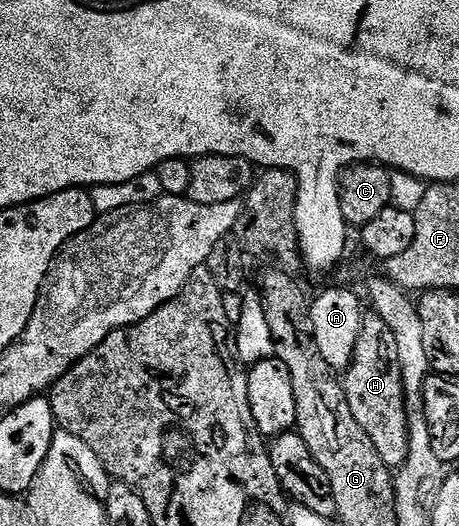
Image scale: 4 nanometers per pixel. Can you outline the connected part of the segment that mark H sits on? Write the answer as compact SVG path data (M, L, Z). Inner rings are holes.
M364 315L355 361L347 368L342 382L345 398L349 398L349 410L353 410L353 418L357 418L357 426L369 434L377 454L381 454L381 462L385 462L387 468L398 470L409 454L407 403L401 382L401 362L397 362L397 346L389 326L385 326L381 317Z

